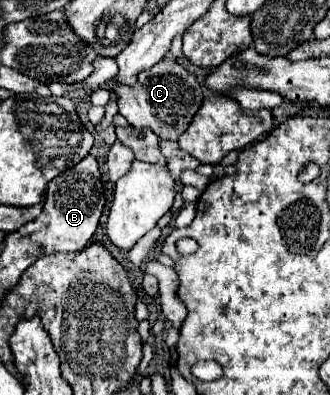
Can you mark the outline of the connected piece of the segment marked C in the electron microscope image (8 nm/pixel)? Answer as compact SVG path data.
M167 59L153 65L149 71L141 71L137 87L121 87L119 83L115 83L113 91L119 95L119 113L133 127L151 129L159 139L167 141L177 141L179 135L185 133L193 115L203 103L203 87L197 77L181 63L171 63Z

